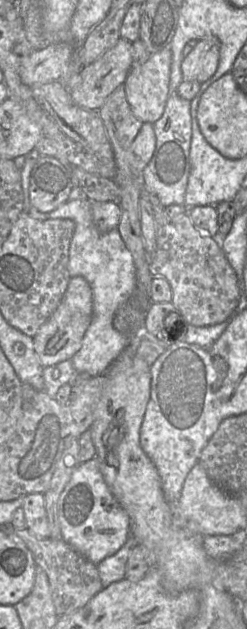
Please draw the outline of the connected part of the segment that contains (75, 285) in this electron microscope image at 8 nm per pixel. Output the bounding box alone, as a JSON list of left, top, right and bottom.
[33,276,93,367]

